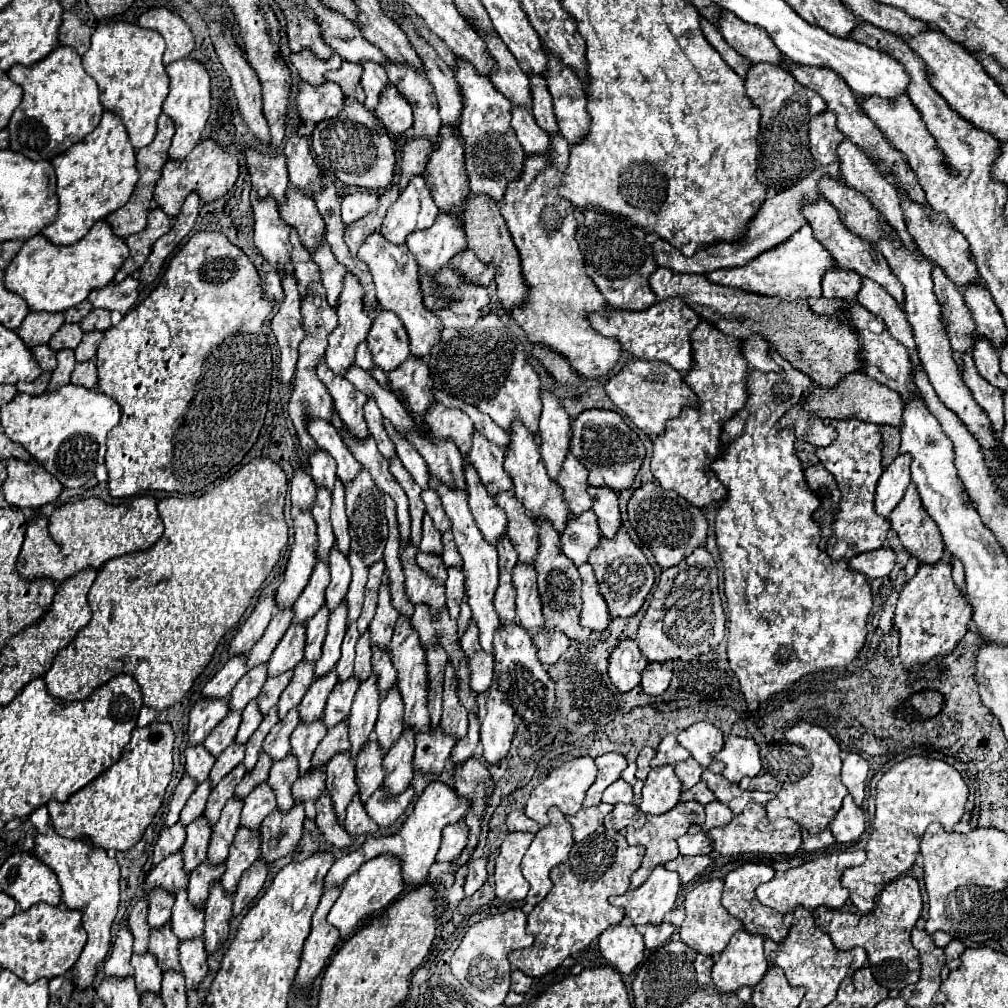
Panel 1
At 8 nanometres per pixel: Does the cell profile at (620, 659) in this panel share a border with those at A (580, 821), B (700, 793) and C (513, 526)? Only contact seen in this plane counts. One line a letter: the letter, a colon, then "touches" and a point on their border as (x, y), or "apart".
A: apart
B: apart
C: apart

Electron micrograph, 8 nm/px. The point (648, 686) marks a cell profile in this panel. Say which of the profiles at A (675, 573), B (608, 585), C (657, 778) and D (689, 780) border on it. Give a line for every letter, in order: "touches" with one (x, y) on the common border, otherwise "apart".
A: touches (662, 662)
B: apart
C: apart
D: apart

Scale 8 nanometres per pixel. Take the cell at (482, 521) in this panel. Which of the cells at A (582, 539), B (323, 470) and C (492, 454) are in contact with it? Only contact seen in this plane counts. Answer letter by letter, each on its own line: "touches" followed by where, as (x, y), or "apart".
A: apart
B: apart
C: touches (480, 479)

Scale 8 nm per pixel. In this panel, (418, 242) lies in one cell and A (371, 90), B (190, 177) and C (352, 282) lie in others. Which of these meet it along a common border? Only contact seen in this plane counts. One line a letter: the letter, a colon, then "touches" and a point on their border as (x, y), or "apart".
A: apart
B: apart
C: apart

